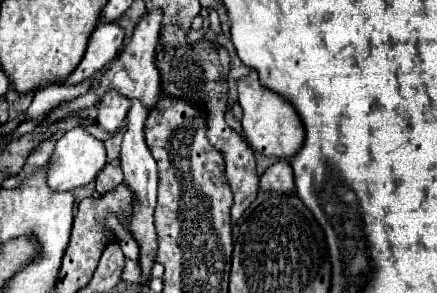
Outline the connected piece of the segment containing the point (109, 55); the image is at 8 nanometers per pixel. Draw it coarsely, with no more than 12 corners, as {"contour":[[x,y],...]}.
{"contour":[[100,23],[80,65],[64,83],[76,85],[118,55],[124,27]]}

